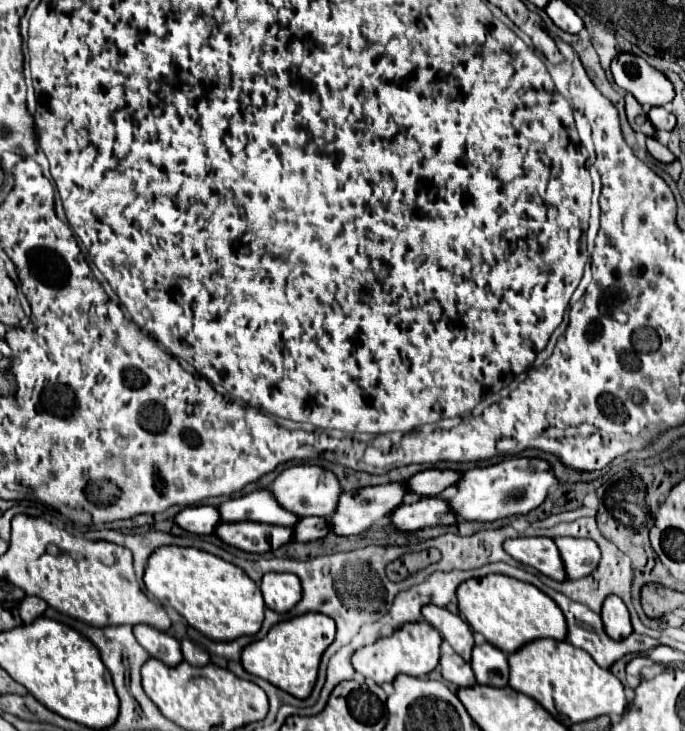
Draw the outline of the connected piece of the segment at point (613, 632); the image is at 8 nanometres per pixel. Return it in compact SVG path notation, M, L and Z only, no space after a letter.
M610 595L604 601L602 607L602 621L606 627L606 633L614 639L614 641L622 641L632 633L632 625L630 625L630 613L624 605L624 601L616 595Z

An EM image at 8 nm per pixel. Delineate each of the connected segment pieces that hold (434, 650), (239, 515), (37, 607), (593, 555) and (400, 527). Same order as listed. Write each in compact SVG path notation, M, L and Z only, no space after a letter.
M406 623L400 629L396 629L390 637L382 637L374 641L372 645L366 645L358 649L352 655L352 665L358 673L362 673L366 679L372 679L376 685L392 683L396 675L406 673L412 677L424 677L430 671L436 669L440 659L440 633L428 625L428 623Z
M254 491L238 499L228 499L218 505L220 521L234 523L234 521L258 521L268 525L280 525L290 527L296 517L292 513L286 513L286 509L278 509L278 503L274 497L270 497L270 491Z
M24 597L18 611L20 611L20 617L24 623L32 623L36 617L44 615L46 607L48 607L48 603L42 601L40 597Z
M558 537L556 545L560 549L568 579L582 579L590 575L600 563L600 549L592 539Z
M422 497L414 503L404 503L396 507L390 515L390 523L396 531L412 533L432 525L454 525L454 515L446 509L444 499Z

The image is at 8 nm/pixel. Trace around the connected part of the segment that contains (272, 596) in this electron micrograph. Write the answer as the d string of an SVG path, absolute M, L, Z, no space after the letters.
M266 573L260 587L266 607L276 613L290 611L302 599L302 585L294 573Z

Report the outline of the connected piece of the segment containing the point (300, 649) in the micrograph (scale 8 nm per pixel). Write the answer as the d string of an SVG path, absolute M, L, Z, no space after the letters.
M304 613L280 621L268 631L264 639L250 643L242 651L242 665L250 675L266 679L298 699L306 699L316 683L322 653L334 641L334 633L336 633L334 621L322 613Z

